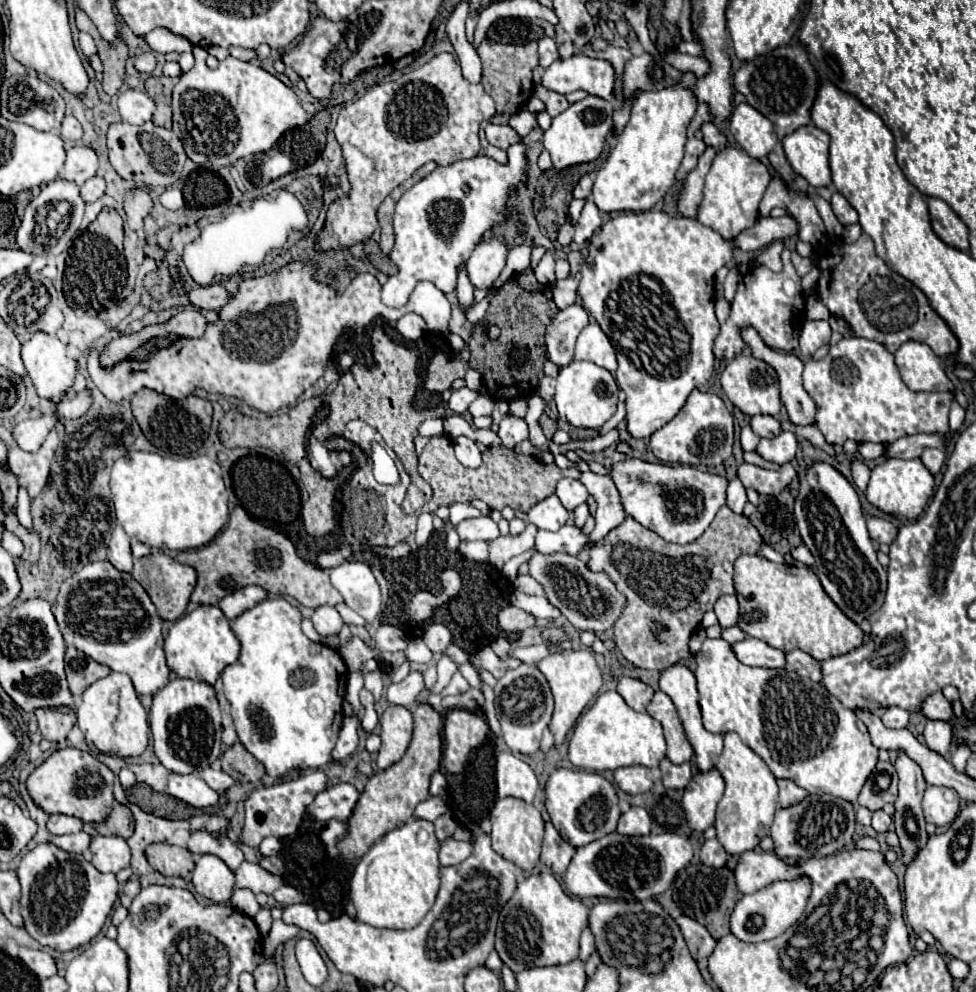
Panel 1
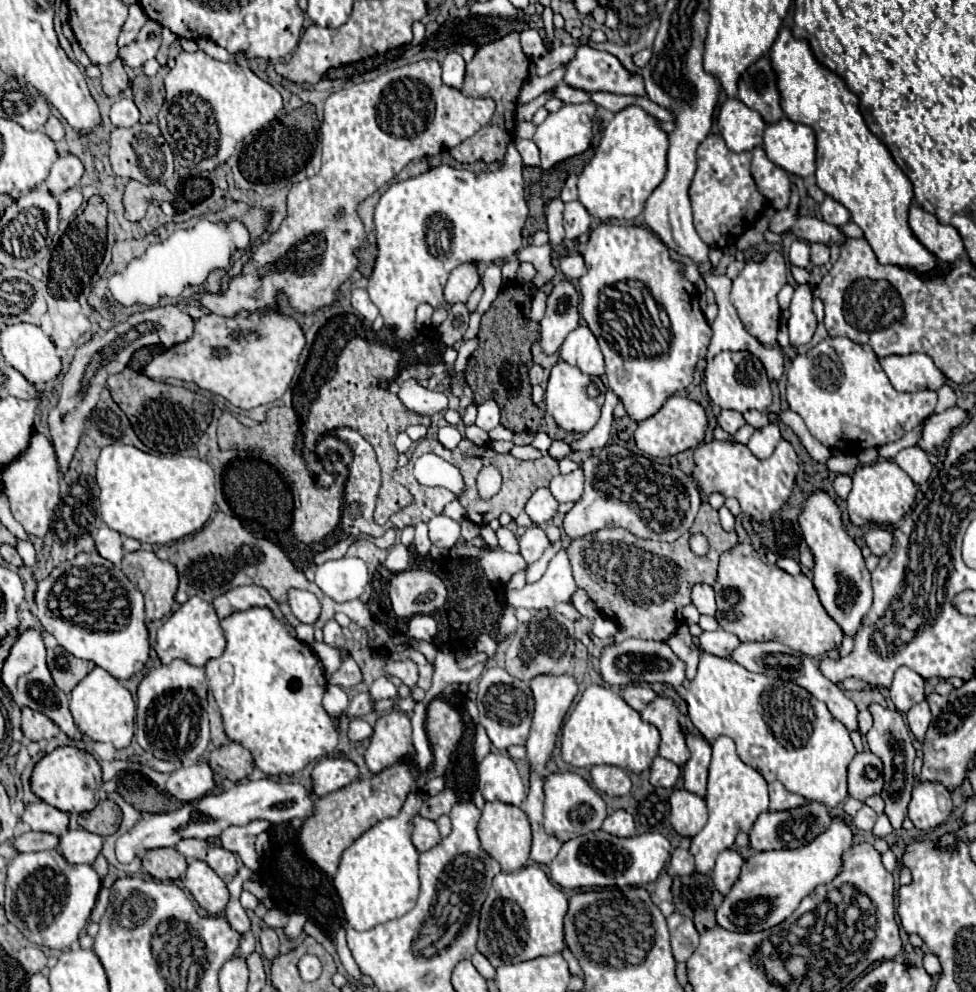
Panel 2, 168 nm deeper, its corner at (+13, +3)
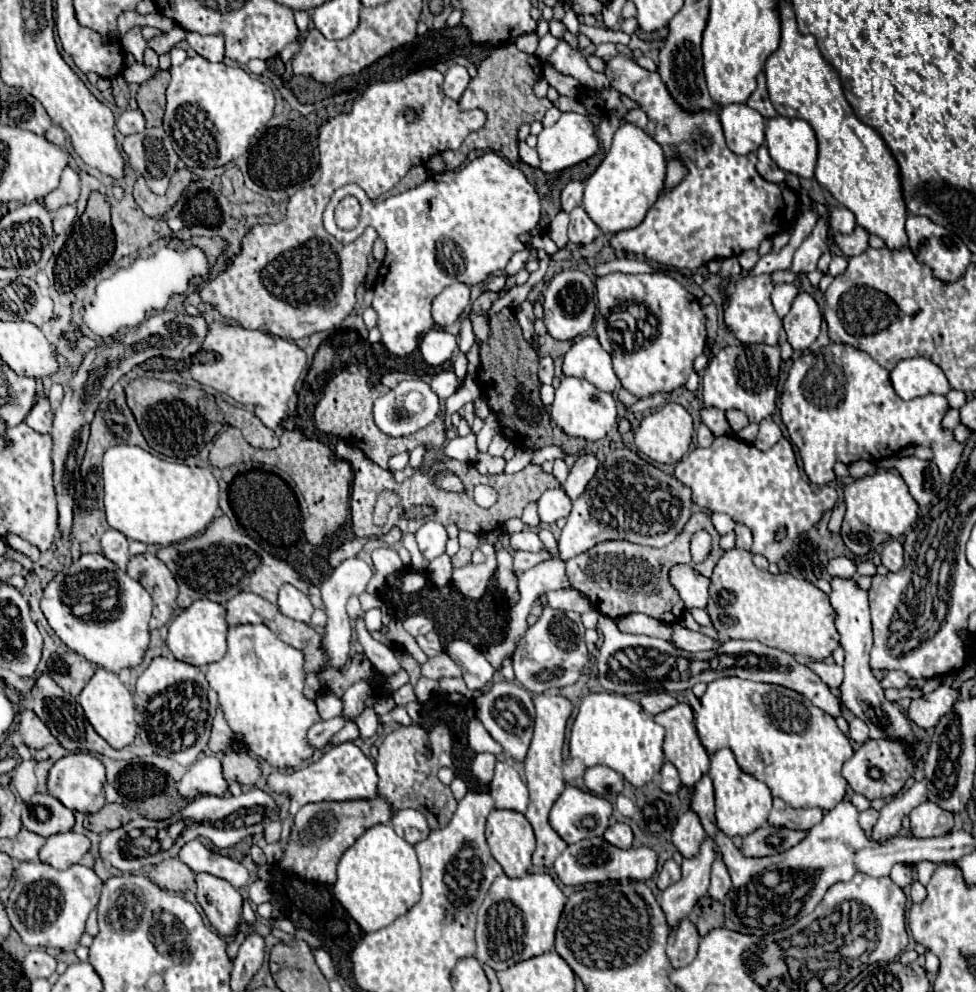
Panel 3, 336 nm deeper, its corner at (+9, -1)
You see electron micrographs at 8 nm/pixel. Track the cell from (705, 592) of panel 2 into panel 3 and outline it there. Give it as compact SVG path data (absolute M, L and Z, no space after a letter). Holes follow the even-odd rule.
M676 564L670 568L670 584L686 604L686 608L706 608L710 580L698 574L690 564Z

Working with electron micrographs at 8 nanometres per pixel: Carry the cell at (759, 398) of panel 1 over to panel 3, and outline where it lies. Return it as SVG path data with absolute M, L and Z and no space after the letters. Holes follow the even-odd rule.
M746 344L726 346L718 350L702 376L702 400L704 406L714 406L720 410L742 410L750 422L760 422L772 416L776 410L776 386L780 370L780 346L768 344Z

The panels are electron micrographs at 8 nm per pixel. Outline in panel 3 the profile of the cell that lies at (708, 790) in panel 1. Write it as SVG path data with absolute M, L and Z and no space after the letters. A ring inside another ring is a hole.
M694 810L684 812L672 830L672 844L684 858L694 858L700 852L704 838L706 838L706 832L698 822L698 816L694 814Z

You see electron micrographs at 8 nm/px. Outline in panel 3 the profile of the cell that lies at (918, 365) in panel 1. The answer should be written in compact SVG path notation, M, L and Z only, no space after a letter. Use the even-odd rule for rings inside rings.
M928 358L902 360L890 376L894 390L902 400L912 400L926 394L946 394L950 390L944 372Z

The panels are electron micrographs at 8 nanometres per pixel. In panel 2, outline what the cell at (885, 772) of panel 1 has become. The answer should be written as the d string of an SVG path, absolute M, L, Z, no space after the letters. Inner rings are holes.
M866 750L862 754L856 754L854 760L848 766L848 794L852 798L864 802L868 796L880 794L882 784L884 784L884 778L882 778L882 762L880 762L880 758L870 754L870 750ZM866 766L876 768L880 776L876 780L868 780L866 774L864 774Z

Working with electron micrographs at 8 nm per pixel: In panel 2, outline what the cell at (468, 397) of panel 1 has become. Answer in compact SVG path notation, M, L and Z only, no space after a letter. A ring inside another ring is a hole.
M408 380L402 384L398 398L402 400L402 404L416 414L426 414L426 416L434 416L440 414L448 408L448 396L442 392L430 392L418 384L414 384L414 380Z

